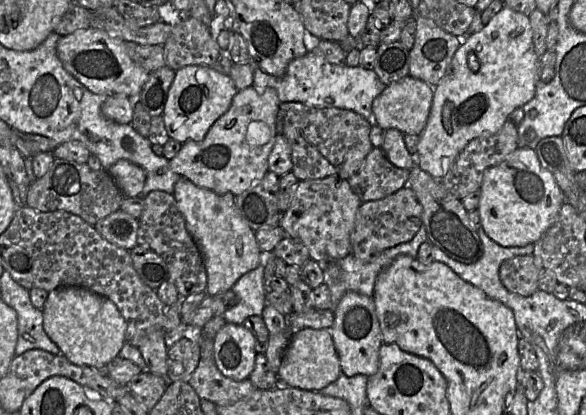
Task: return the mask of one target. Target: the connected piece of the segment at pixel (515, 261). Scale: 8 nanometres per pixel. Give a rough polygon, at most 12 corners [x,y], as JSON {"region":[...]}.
{"region":[[532,254],[503,261],[499,277],[508,291],[539,290],[541,271]]}

